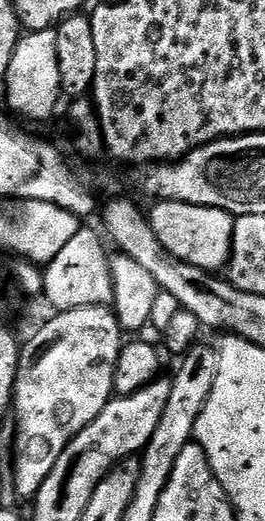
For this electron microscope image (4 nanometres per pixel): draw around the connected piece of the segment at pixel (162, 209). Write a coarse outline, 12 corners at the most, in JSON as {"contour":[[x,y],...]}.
{"contour":[[158,201],[148,218],[160,245],[218,273],[234,252],[235,216]]}

